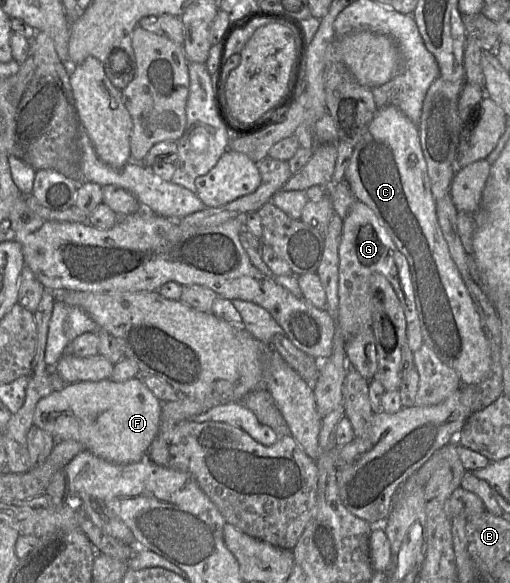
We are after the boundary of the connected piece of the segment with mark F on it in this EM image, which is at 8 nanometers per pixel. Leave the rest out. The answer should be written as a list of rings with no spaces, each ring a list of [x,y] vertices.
[[[111,378],[101,381],[75,382],[66,384],[60,390],[53,391],[48,396],[39,400],[33,415],[33,425],[49,432],[56,441],[74,440],[81,443],[85,450],[112,463],[130,464],[140,461],[147,456],[147,450],[152,440],[158,435],[162,414],[162,402],[146,387],[140,378],[132,378],[123,382],[116,382]]]

